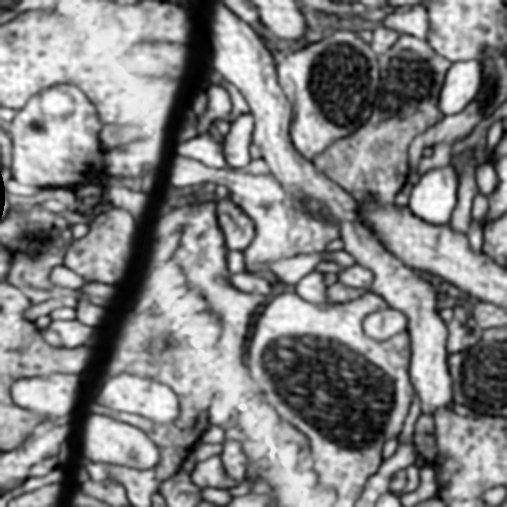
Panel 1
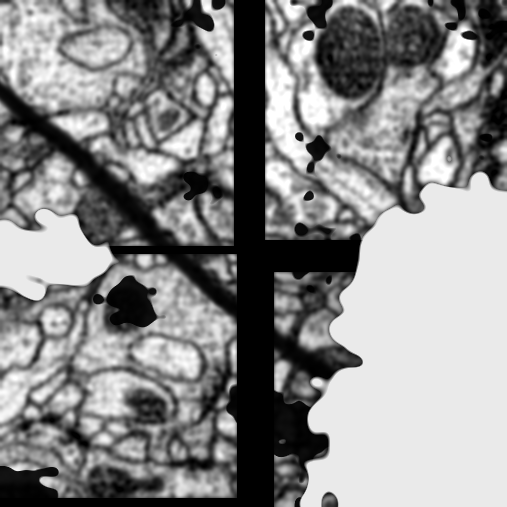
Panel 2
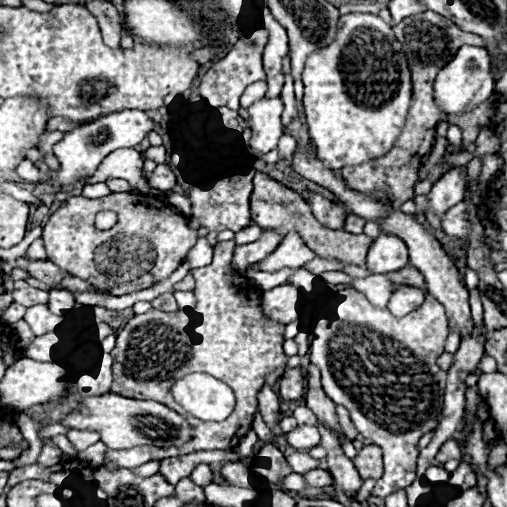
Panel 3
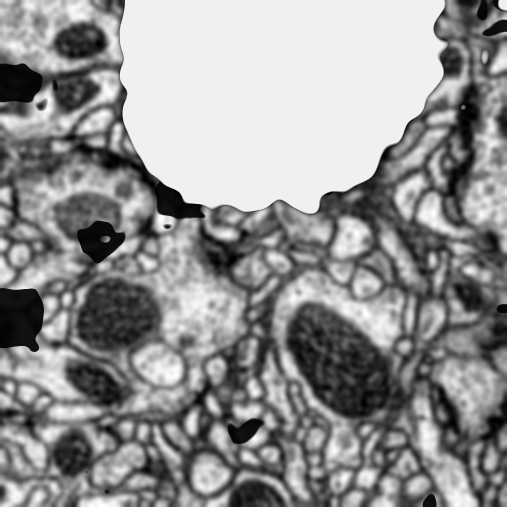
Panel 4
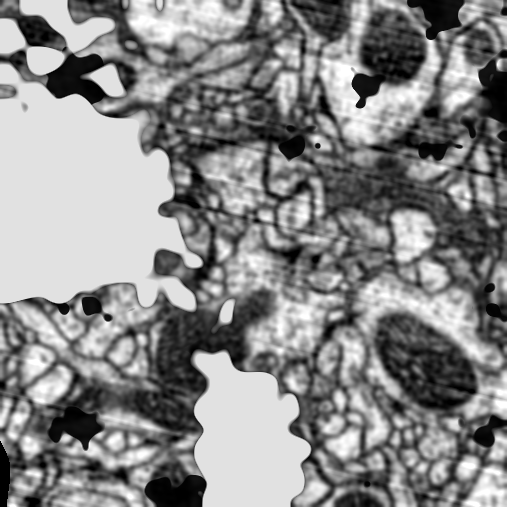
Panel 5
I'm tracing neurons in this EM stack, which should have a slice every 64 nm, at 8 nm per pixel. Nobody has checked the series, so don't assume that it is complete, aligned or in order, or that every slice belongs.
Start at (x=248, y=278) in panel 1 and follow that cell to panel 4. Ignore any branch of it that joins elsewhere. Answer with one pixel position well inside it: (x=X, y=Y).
(x=282, y=264)

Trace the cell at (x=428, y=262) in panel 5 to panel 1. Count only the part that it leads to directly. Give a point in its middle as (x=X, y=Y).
(x=381, y=326)

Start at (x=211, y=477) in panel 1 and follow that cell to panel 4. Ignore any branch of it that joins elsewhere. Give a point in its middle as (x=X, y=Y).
(x=218, y=436)

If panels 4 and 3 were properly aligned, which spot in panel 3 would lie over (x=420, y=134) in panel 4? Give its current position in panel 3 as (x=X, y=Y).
(x=445, y=146)

